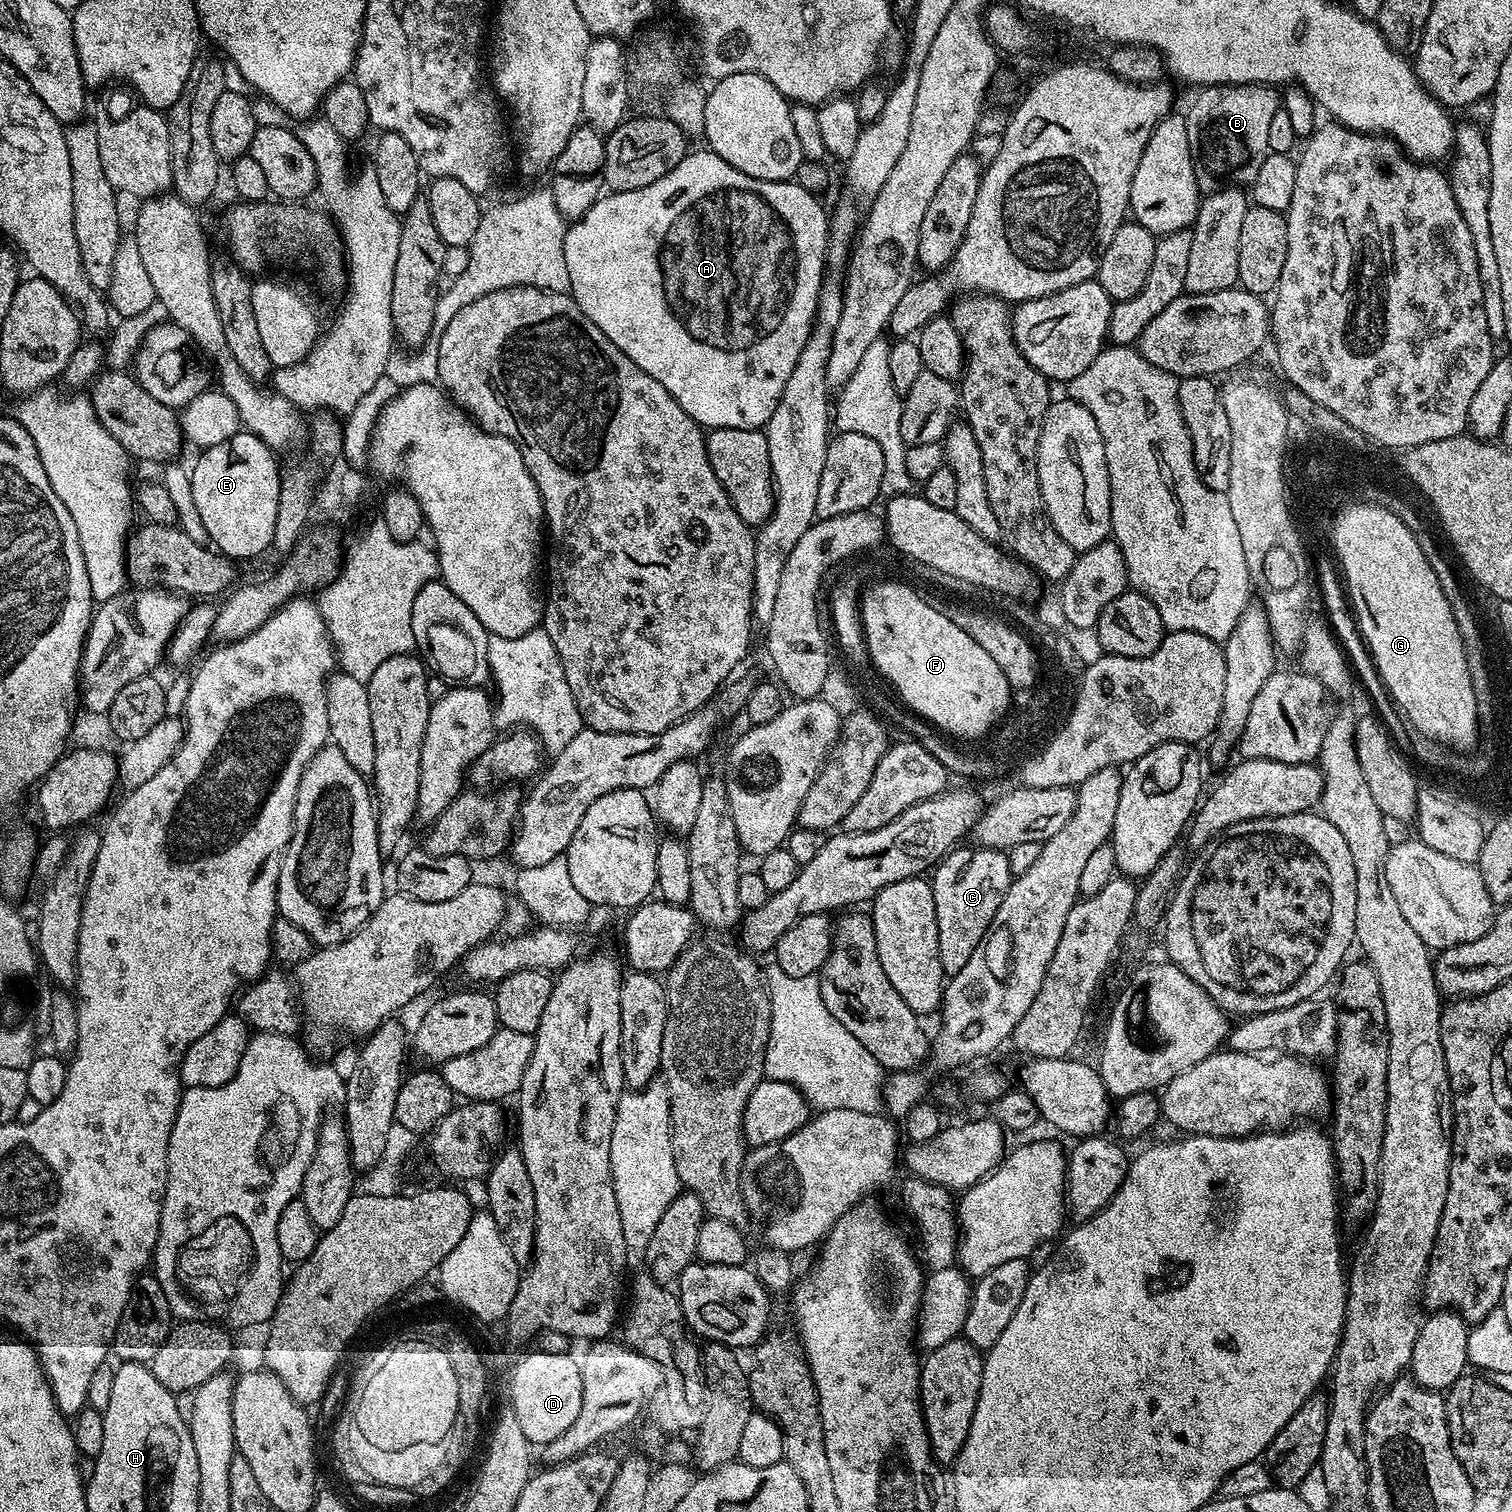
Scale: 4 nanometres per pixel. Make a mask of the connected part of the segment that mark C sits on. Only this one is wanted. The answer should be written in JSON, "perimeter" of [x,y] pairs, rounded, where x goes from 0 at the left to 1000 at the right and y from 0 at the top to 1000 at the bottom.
{"perimeter":[[[633,560],[619,572],[615,579],[620,607],[620,634],[628,646],[639,639],[642,631],[657,610],[663,594],[671,581],[666,565],[661,561]]]}

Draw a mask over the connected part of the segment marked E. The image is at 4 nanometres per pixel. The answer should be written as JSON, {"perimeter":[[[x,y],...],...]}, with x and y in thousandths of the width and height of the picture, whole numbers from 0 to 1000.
{"perimeter":[[[163,284],[155,286],[149,292],[144,292],[144,295],[139,295],[132,300],[130,308],[126,308],[127,321],[128,321],[128,335],[131,335],[131,340],[134,343],[134,348],[136,348],[136,353],[140,362],[146,367],[152,370],[161,372],[166,368],[172,368],[180,362],[181,356],[181,345],[184,343],[184,327],[187,312],[183,308],[183,300]]]}

